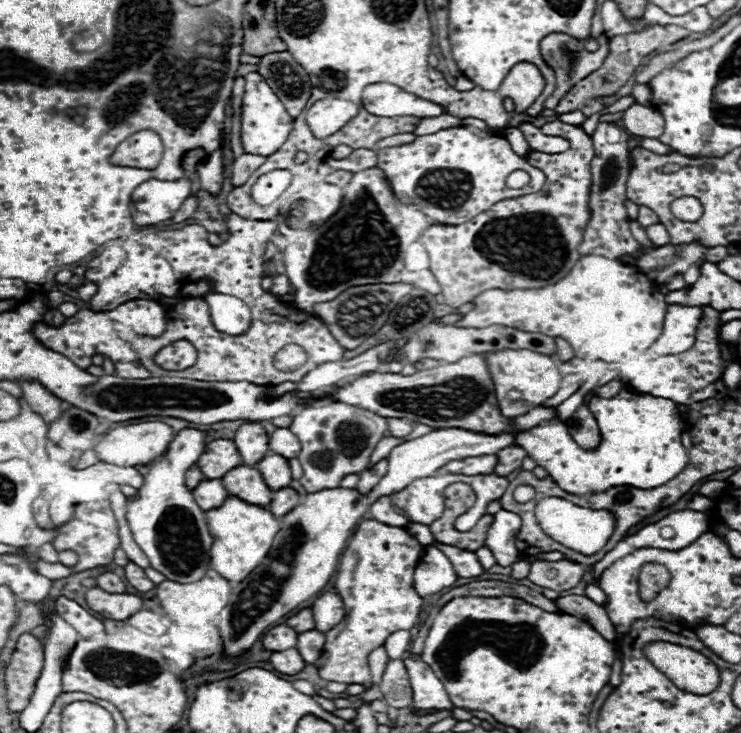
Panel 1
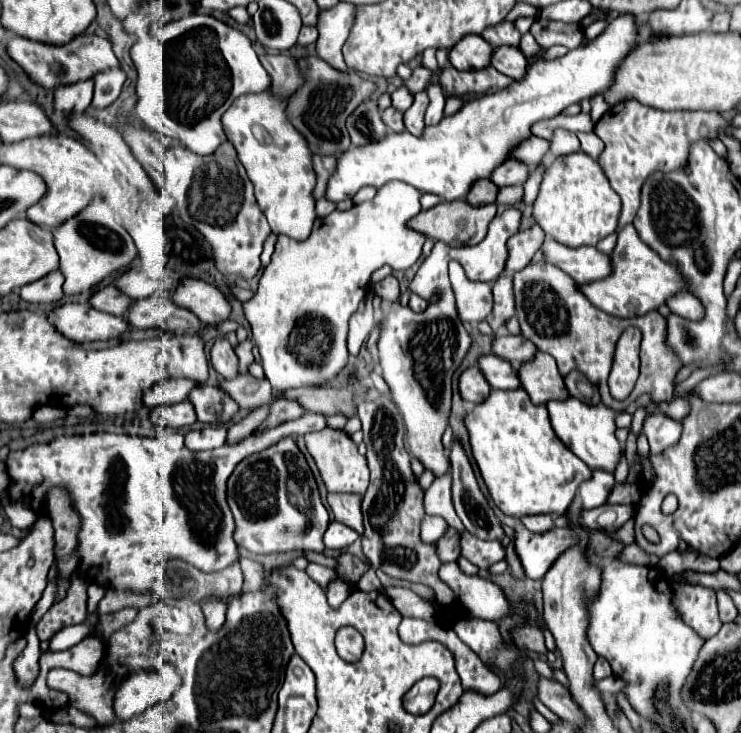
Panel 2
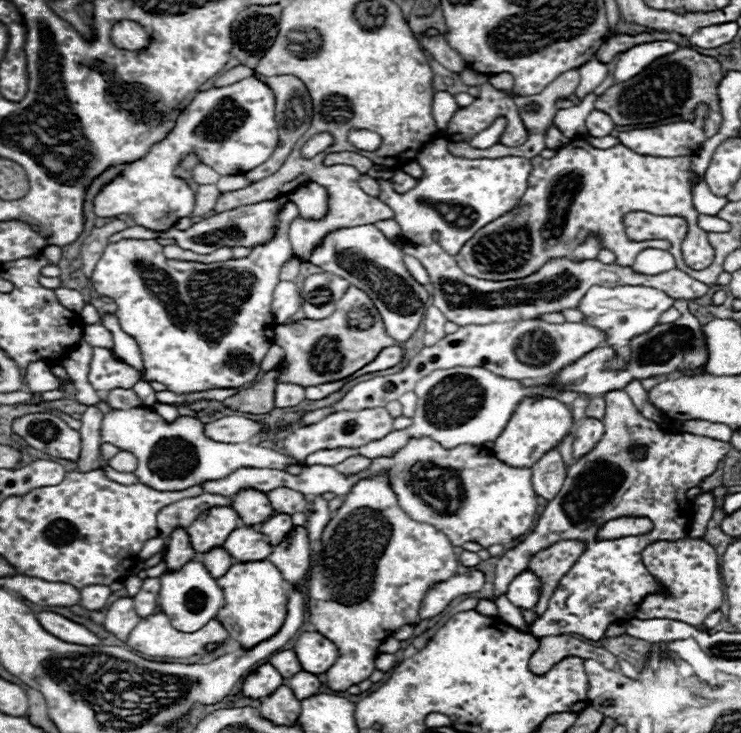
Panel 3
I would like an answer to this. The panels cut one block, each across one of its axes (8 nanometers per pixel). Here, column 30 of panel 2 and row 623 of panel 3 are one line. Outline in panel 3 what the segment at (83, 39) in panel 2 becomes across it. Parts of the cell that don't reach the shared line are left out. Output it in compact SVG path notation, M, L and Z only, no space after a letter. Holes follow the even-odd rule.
M40 612L38 614L38 622L42 624L42 628L50 634L54 634L56 638L70 642L70 644L90 644L96 646L100 644L100 638L96 634L92 634L86 626L72 622L56 612Z

